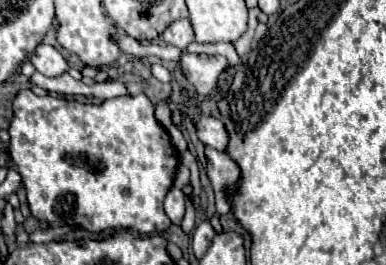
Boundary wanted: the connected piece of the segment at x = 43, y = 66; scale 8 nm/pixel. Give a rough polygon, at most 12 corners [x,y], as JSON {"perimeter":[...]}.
{"perimeter":[[38,44],[30,62],[48,78],[68,72],[64,56]]}

